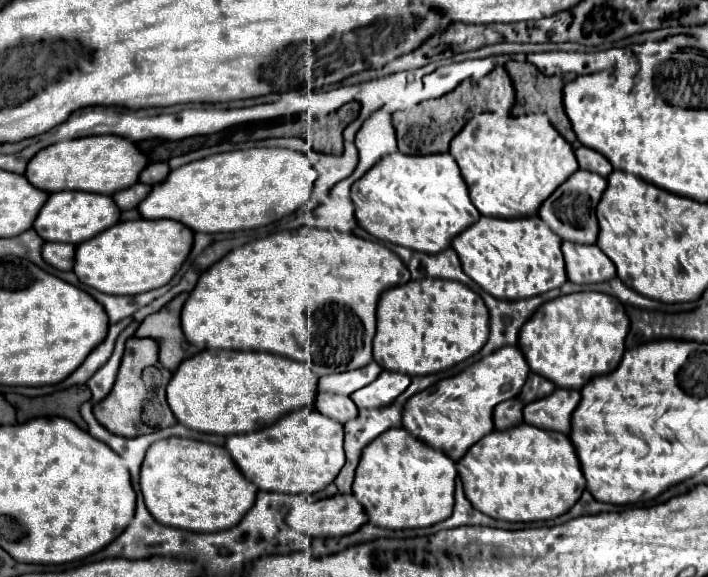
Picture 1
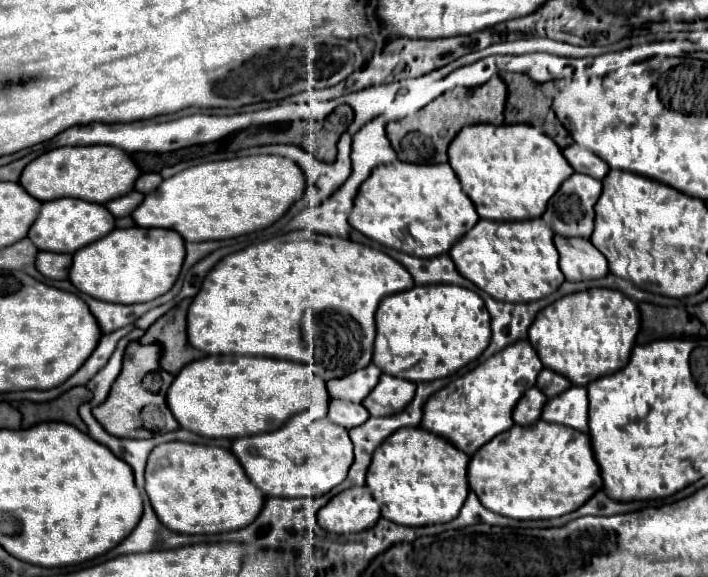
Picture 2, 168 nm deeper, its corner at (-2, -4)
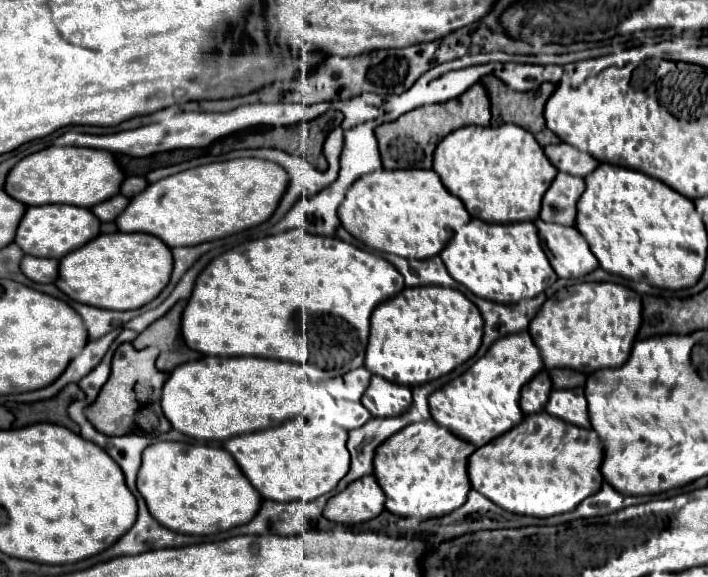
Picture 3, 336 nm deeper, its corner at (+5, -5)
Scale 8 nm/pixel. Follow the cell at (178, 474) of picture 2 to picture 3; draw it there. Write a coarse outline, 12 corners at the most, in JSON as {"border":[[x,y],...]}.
{"border":[[145,448],[137,490],[161,526],[209,536],[263,500],[227,450]]}

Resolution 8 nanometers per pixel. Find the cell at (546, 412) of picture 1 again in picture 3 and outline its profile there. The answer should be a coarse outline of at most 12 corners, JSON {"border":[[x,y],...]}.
{"border":[[583,388],[553,390],[545,410],[591,428]]}

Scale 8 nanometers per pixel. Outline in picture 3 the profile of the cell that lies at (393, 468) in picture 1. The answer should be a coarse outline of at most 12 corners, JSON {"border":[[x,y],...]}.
{"border":[[433,420],[377,450],[375,478],[397,516],[457,510],[473,444]]}

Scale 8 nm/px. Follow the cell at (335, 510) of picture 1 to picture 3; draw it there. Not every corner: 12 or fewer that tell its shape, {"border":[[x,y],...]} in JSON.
{"border":[[375,476],[351,482],[331,498],[325,514],[343,512],[343,524],[359,524],[383,512]]}

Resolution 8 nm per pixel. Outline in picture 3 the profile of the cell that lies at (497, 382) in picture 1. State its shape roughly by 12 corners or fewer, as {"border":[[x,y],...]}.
{"border":[[527,330],[499,338],[429,398],[479,448],[523,420],[541,370]]}

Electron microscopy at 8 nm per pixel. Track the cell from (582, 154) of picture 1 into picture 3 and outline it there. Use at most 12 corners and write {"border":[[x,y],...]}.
{"border":[[569,144],[545,146],[559,172],[585,178],[599,166]]}

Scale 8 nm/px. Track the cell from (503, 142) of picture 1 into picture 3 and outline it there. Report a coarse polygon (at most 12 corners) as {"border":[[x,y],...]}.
{"border":[[515,124],[465,126],[433,170],[471,218],[537,220],[557,168]]}

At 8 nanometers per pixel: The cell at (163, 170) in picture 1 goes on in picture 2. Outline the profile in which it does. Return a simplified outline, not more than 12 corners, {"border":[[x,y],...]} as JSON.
{"border":[[158,173],[138,177],[134,189],[146,195],[152,193],[162,177]]}

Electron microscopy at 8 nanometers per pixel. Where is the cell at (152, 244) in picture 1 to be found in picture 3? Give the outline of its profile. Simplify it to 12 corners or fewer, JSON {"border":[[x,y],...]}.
{"border":[[99,234],[59,260],[71,300],[135,310],[159,296],[171,250]]}

